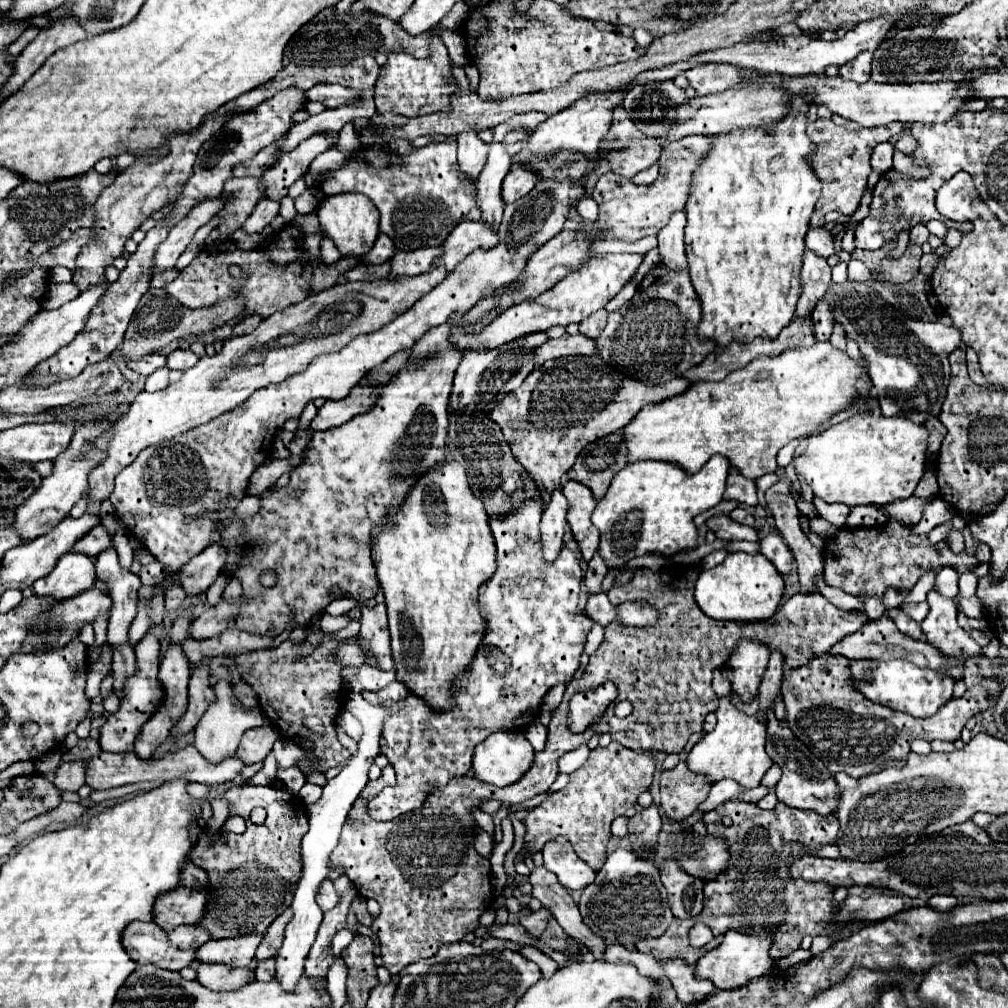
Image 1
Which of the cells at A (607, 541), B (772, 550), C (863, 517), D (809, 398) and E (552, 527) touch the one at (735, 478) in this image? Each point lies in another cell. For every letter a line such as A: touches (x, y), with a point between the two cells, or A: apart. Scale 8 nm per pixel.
A: touches (725, 482)
B: apart
C: apart
D: touches (742, 473)
E: apart

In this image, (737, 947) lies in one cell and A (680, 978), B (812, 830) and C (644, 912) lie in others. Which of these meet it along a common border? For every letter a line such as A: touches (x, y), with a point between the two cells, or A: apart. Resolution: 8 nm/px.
A: touches (701, 978)
B: touches (718, 944)
C: apart

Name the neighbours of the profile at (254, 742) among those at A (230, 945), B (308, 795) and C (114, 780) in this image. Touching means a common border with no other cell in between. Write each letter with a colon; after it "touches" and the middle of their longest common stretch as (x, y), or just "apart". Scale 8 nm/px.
A: apart
B: apart
C: touches (242, 759)

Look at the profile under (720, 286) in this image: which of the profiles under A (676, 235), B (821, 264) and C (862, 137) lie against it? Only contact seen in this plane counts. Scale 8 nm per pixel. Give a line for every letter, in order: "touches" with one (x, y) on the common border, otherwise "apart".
A: touches (684, 240)
B: touches (799, 283)
C: touches (814, 171)

